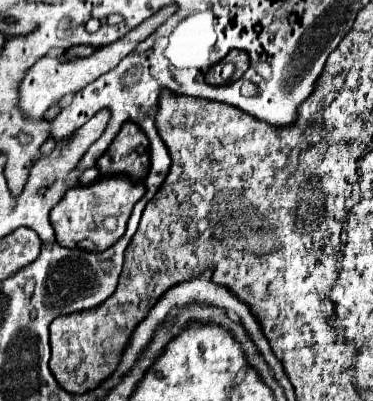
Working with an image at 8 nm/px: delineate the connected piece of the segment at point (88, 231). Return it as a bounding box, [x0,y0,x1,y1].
[49,178,145,252]

